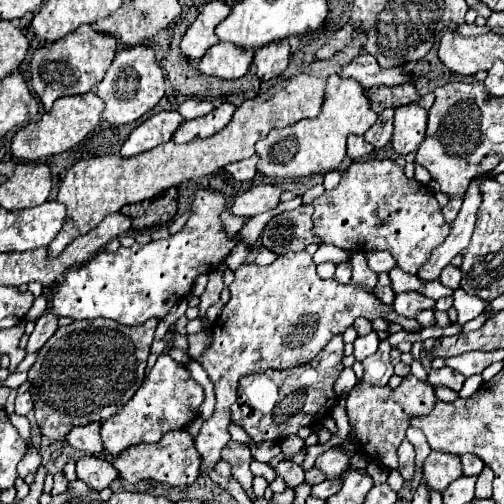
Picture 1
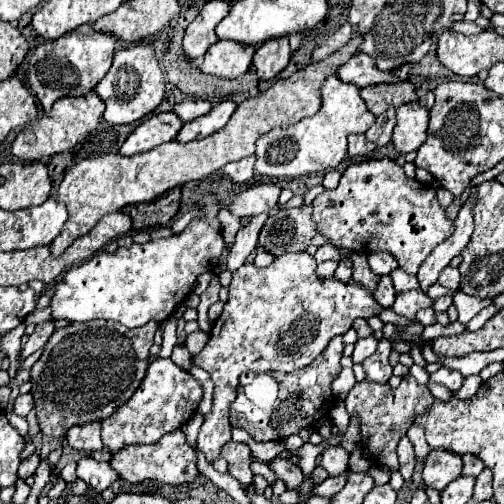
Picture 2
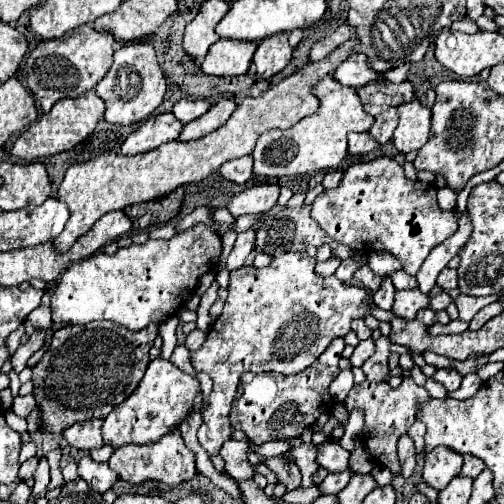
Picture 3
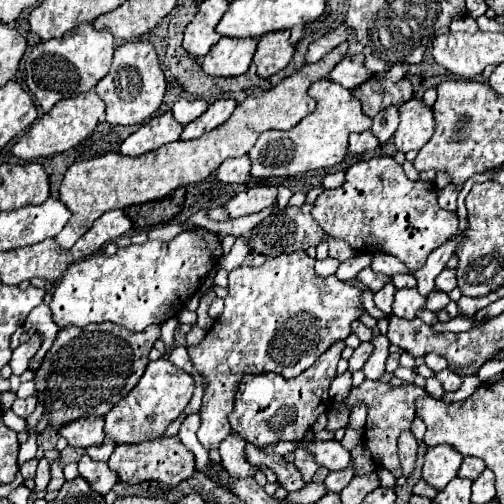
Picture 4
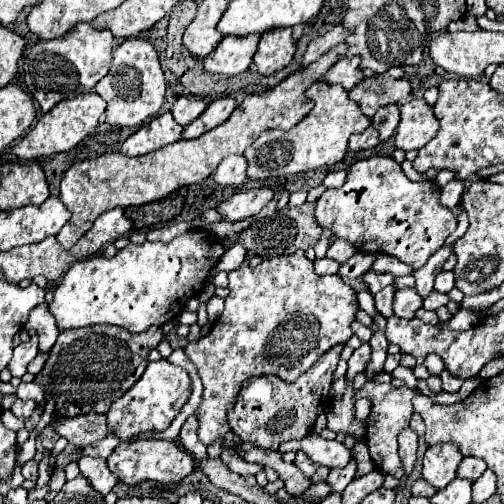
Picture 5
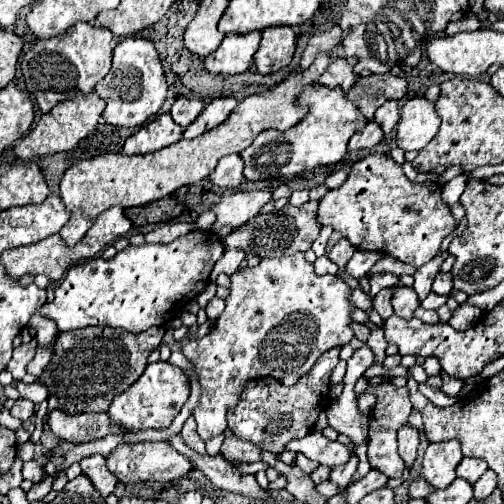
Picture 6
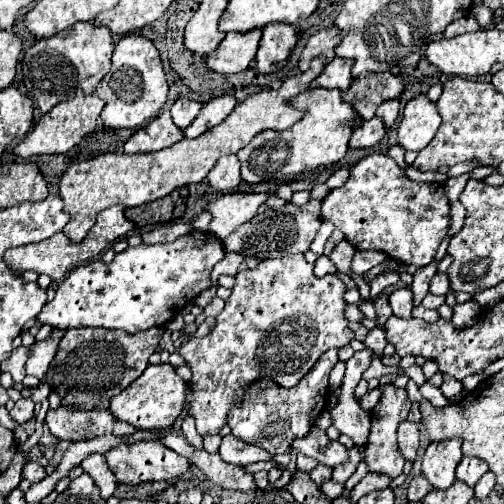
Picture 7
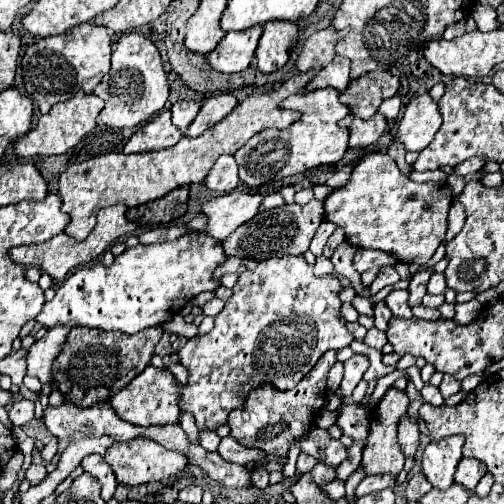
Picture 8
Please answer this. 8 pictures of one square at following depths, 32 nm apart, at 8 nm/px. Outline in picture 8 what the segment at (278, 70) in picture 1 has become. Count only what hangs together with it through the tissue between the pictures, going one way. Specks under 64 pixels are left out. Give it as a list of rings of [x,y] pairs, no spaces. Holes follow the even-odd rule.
[[[266,24],[256,50],[258,70],[264,74],[280,70],[288,62],[290,50],[296,42],[298,42],[296,24]]]

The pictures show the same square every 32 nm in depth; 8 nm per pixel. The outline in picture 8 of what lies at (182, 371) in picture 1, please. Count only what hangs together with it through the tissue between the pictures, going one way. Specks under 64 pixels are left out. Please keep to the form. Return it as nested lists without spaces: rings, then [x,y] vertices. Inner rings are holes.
[[[148,366],[140,376],[136,376],[126,388],[122,388],[116,396],[112,396],[110,406],[118,418],[136,424],[136,426],[166,426],[176,424],[180,416],[180,398],[182,398],[182,384],[176,382],[168,368],[154,368]]]

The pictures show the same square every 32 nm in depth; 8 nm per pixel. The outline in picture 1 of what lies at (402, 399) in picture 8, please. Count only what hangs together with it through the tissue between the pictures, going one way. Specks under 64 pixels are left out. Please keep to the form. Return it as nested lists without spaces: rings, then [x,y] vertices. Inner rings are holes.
[[[404,376],[402,384],[396,390],[390,390],[390,386],[372,386],[372,384],[358,384],[346,400],[348,408],[348,420],[352,428],[352,438],[358,440],[360,450],[376,462],[382,462],[386,468],[396,470],[398,468],[398,446],[404,440],[408,420],[412,416],[428,414],[432,412],[436,404],[434,388],[428,380],[418,380],[416,376]]]

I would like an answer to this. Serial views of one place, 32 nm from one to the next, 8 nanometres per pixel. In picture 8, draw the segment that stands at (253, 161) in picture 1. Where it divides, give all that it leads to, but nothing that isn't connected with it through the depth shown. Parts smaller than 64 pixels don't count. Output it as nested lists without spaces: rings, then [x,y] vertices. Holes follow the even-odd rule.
[[[220,156],[206,176],[206,186],[216,192],[232,192],[240,184],[234,156]]]

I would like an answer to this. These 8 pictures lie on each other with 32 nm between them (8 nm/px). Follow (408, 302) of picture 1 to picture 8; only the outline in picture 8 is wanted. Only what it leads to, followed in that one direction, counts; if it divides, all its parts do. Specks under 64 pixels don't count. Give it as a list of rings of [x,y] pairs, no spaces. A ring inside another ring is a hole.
[[[392,290],[388,296],[386,296],[386,304],[388,308],[392,310],[394,316],[402,316],[402,318],[410,318],[412,312],[410,312],[410,306],[408,306],[408,290]]]

